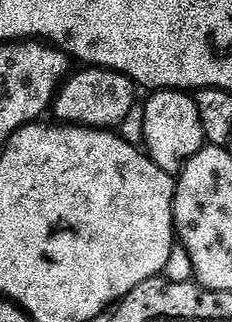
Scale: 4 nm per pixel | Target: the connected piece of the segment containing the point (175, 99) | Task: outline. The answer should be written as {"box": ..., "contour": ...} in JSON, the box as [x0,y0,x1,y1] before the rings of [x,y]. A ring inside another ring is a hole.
{"box":[143,90,206,176],"contour":[[[157,90],[147,95],[144,111],[143,149],[162,172],[176,176],[184,165],[203,150],[206,143],[202,132],[202,120],[198,120],[198,104],[191,93],[182,90]]]}

